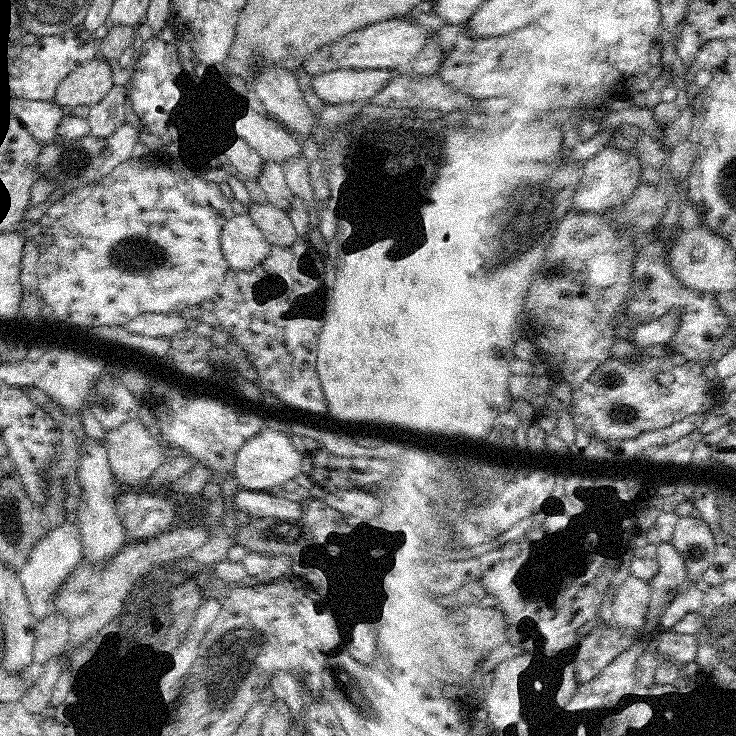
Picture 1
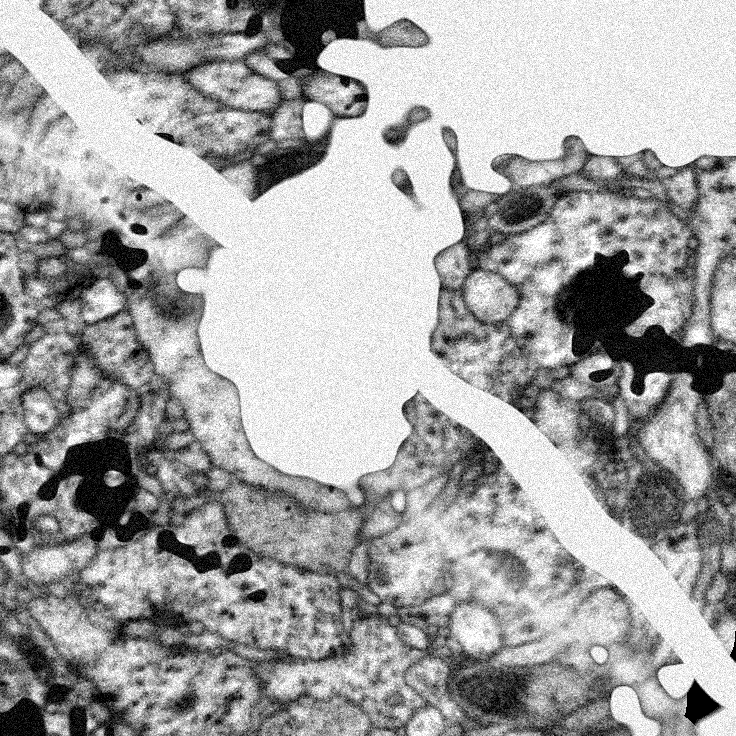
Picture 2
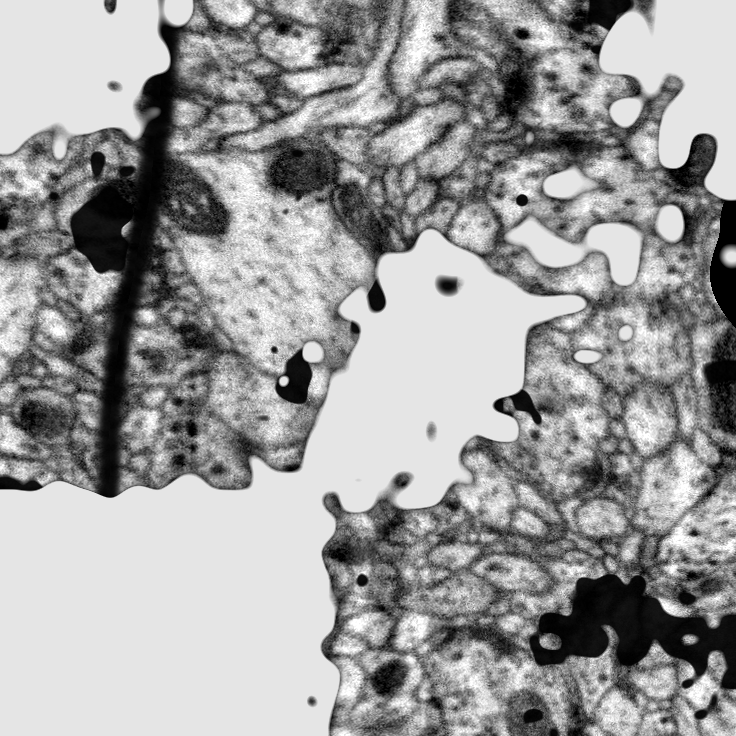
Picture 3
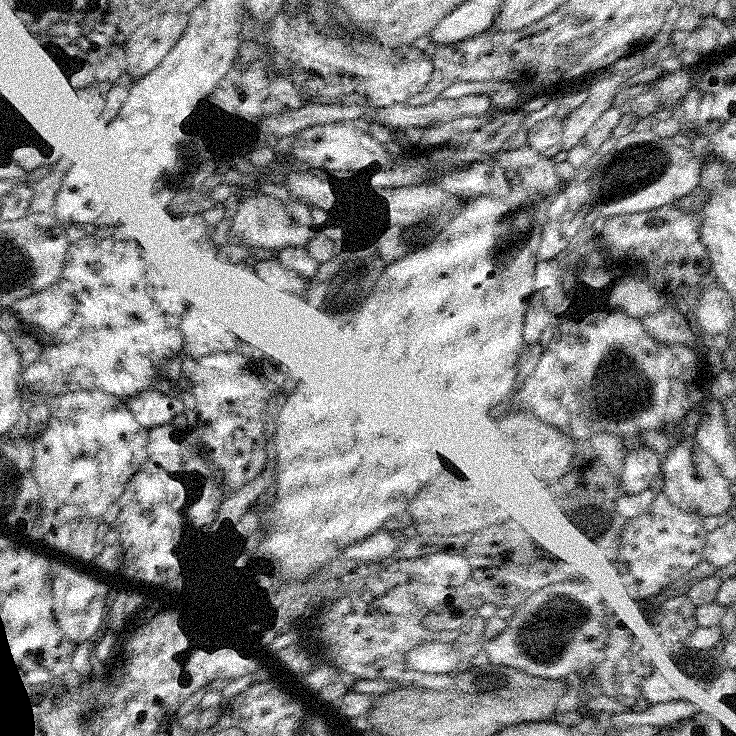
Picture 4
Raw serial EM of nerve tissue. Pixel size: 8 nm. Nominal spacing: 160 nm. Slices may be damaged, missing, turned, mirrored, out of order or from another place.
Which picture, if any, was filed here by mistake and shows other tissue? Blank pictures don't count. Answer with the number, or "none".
none

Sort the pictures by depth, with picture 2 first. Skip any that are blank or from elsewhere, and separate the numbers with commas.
2, 1, 3, 4

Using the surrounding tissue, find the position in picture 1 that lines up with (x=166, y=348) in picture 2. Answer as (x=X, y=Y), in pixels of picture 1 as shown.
(x=512, y=275)

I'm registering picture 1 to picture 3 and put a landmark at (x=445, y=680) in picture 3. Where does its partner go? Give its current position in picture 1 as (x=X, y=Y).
(x=325, y=626)

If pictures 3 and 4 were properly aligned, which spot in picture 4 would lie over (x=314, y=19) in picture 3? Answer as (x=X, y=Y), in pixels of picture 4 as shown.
(x=362, y=57)

